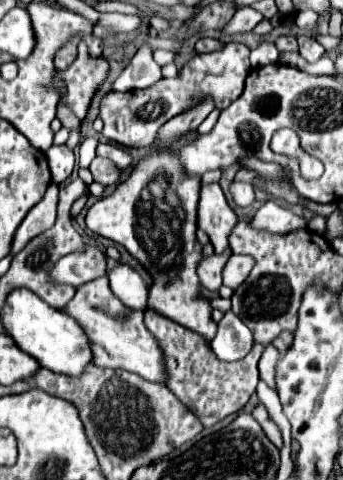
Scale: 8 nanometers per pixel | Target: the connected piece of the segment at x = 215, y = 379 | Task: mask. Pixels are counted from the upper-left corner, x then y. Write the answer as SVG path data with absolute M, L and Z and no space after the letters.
M145 310L145 324L161 342L165 350L165 366L169 366L169 390L201 420L205 428L215 426L229 414L239 412L255 392L259 384L257 362L261 358L261 344L241 360L241 362L221 362L211 350L211 344L197 332L179 326L177 322L155 314L153 310Z

